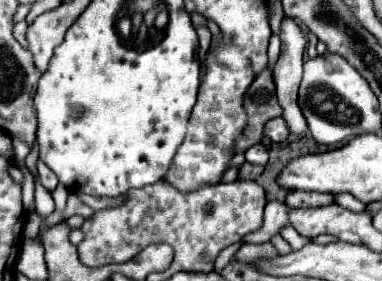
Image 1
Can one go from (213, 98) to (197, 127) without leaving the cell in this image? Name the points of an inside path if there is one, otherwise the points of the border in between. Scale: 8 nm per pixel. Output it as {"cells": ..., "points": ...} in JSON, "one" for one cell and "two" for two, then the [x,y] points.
{"cells":"one","points":[[199,110]]}

